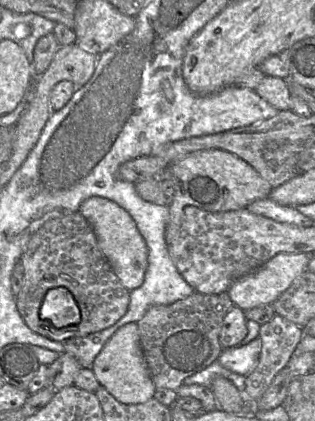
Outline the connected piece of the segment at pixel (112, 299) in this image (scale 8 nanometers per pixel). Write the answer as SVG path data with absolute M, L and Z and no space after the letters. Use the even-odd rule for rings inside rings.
M80 211L46 221L33 234L21 256L24 284L16 296L17 309L26 325L35 333L64 345L74 337L102 331L120 320L130 304L130 291L120 282L102 254L94 229ZM67 288L81 312L78 325L58 329L40 319L40 308L48 290Z

